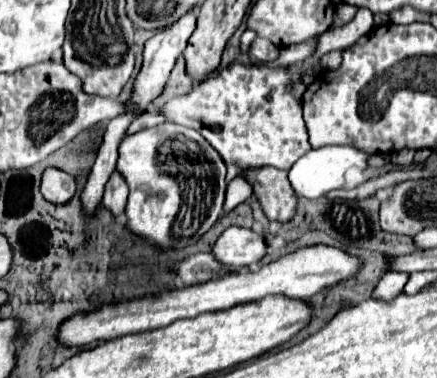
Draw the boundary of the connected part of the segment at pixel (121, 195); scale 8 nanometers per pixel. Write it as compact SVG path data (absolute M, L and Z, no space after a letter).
M113 172L107 186L105 186L105 194L103 194L103 204L107 210L111 210L113 216L123 214L125 204L127 204L127 184L125 180Z

